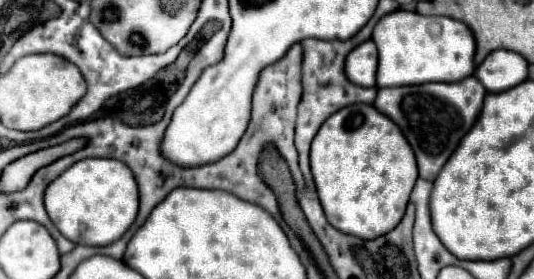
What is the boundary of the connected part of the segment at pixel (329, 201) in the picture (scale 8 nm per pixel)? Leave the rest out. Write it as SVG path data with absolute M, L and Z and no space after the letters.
M357 104L329 116L315 134L311 142L311 174L329 224L339 232L363 240L373 240L391 232L403 218L411 188L417 180L417 164L413 150L401 130L393 126L393 122L389 122L389 118L381 114L375 106Z

